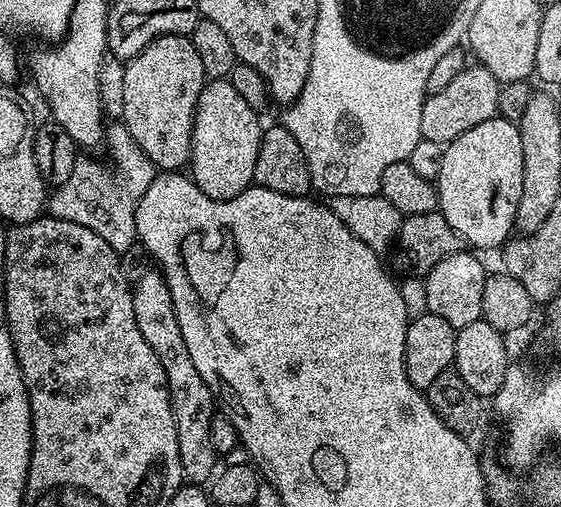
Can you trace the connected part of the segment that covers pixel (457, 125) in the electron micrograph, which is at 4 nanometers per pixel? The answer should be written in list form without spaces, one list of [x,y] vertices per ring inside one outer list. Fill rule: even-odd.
[[[480,64],[467,65],[448,87],[441,91],[429,94],[420,111],[420,131],[422,140],[440,143],[444,147],[455,141],[464,131],[472,131],[488,119],[492,119],[498,111],[498,100],[500,99],[500,82],[492,71],[488,71]]]

